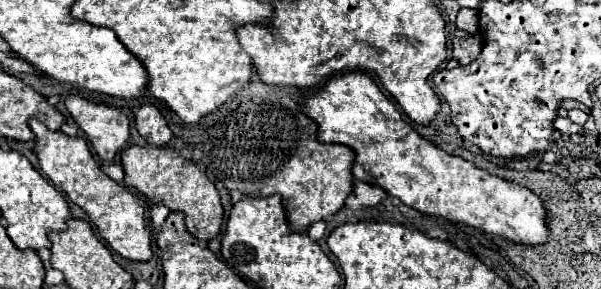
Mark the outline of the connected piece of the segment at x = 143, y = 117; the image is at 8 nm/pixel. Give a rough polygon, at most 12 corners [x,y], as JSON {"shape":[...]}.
{"shape":[[152,104],[136,112],[136,128],[152,146],[166,146],[172,130]]}

